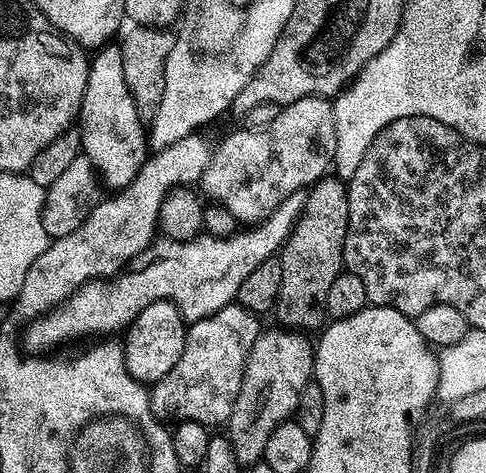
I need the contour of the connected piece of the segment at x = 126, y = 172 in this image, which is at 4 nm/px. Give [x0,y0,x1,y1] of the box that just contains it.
[79,42,147,190]

